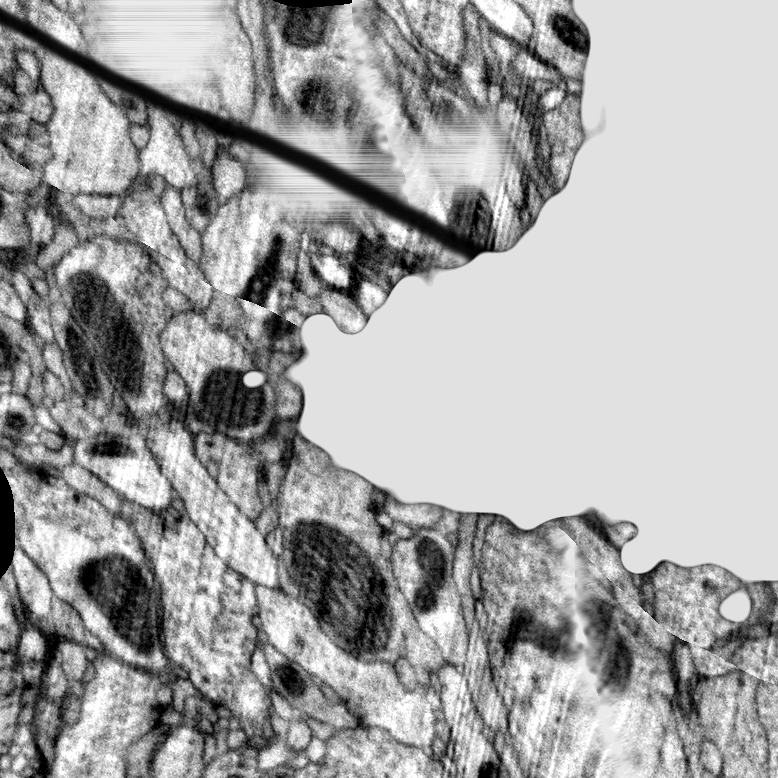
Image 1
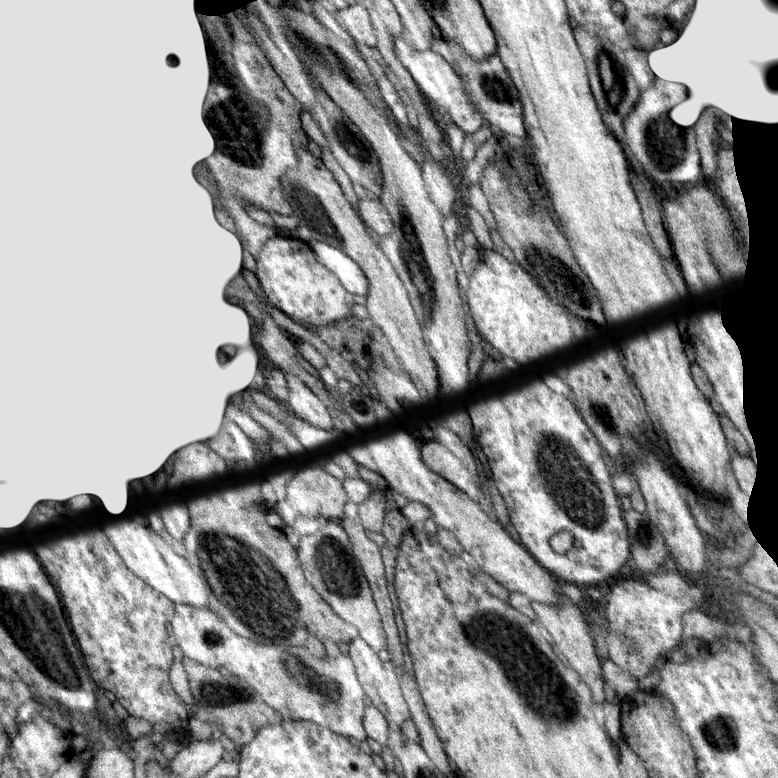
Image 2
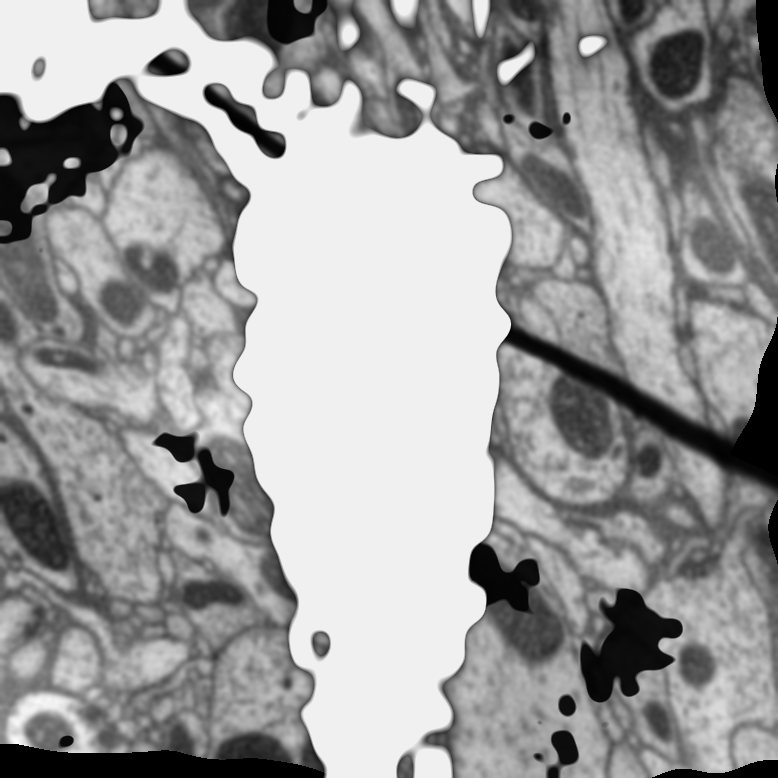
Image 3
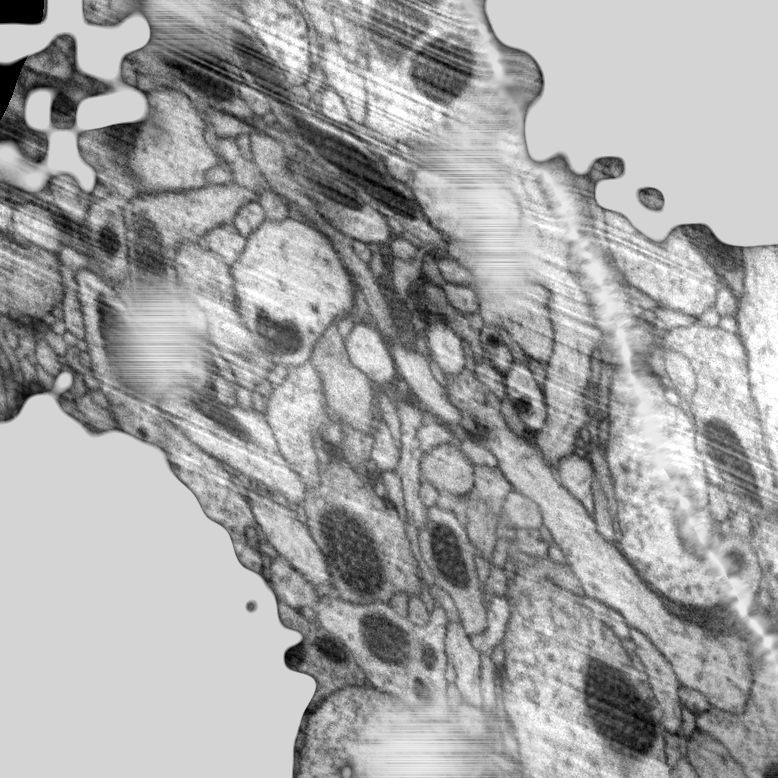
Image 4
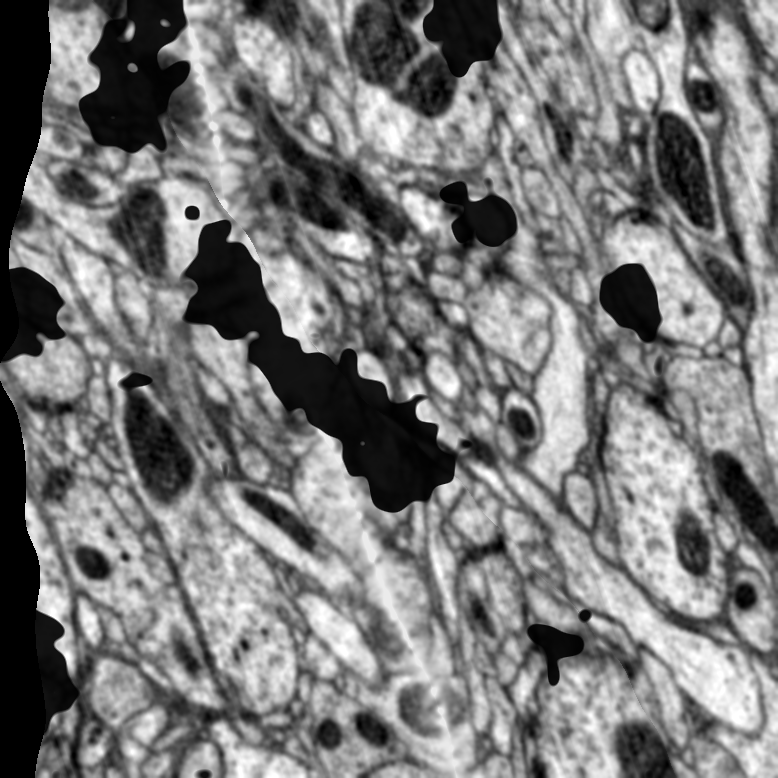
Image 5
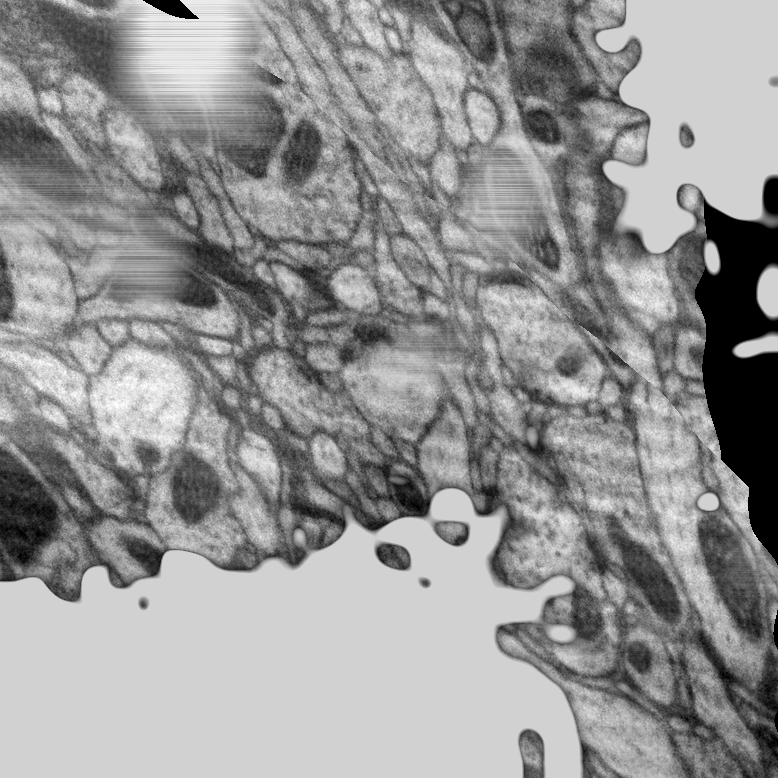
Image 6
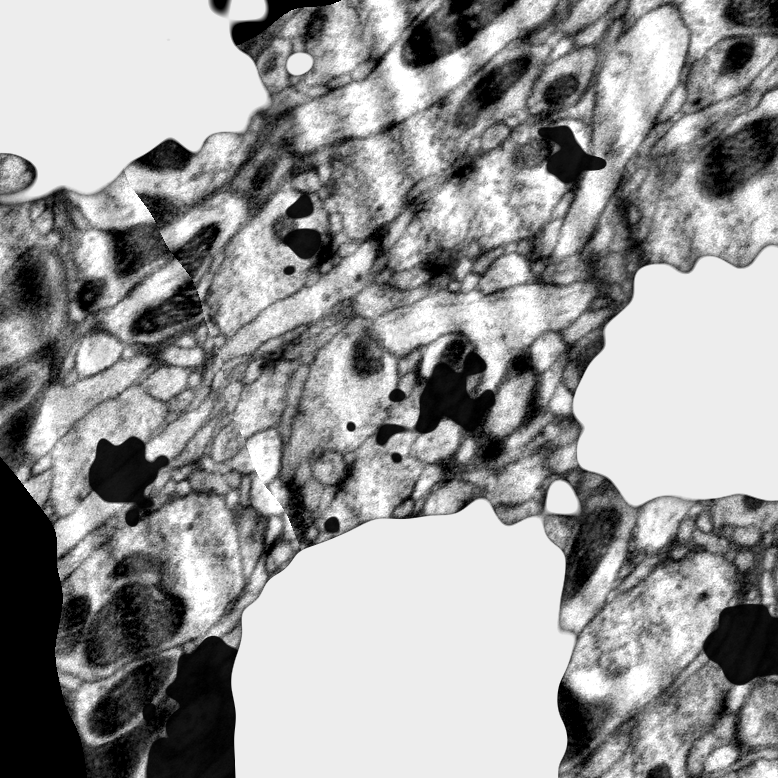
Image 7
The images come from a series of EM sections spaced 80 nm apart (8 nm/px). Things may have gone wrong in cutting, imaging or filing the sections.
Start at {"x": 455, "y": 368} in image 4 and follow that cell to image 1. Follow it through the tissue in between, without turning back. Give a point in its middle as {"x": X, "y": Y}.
{"x": 373, "y": 297}

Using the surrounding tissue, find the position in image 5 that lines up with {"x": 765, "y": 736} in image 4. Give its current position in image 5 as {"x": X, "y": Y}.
{"x": 771, "y": 744}

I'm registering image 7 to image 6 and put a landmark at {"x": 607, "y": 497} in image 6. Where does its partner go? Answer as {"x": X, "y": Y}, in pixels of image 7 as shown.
{"x": 406, "y": 163}

